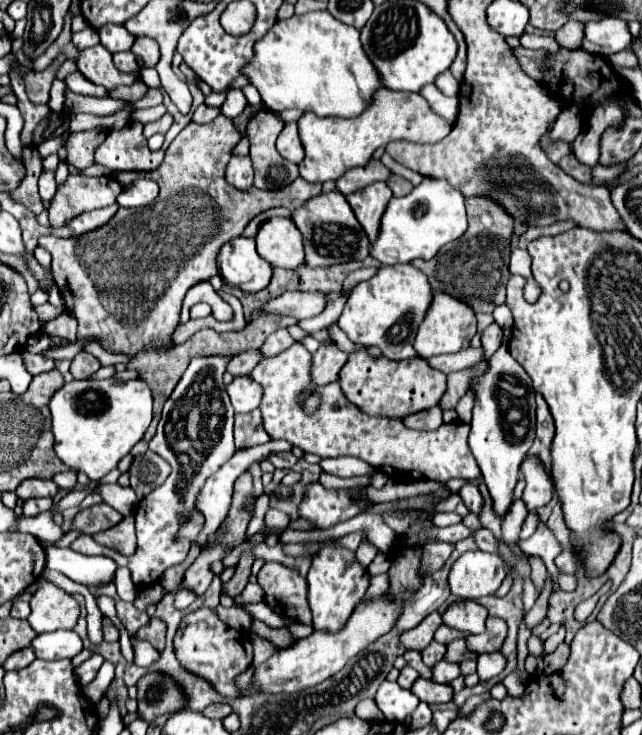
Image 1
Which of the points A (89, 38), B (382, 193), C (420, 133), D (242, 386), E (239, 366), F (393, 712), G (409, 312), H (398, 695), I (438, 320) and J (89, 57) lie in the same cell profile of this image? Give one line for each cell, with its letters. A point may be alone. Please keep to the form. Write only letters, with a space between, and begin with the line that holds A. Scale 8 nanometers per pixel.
A
B
C
D
E
F H
G
I
J

